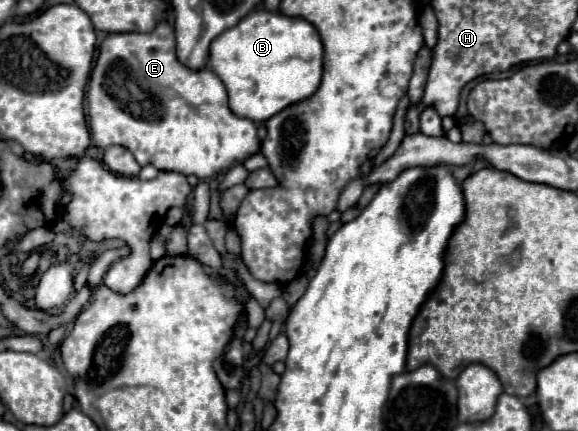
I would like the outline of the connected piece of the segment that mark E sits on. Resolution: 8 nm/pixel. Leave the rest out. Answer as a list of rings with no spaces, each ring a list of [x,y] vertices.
[[[166,20],[158,22],[150,34],[108,34],[100,44],[100,54],[88,84],[88,126],[92,144],[98,148],[120,144],[134,154],[140,166],[152,164],[158,170],[172,170],[186,176],[194,174],[198,178],[210,178],[212,174],[226,172],[230,166],[260,152],[254,122],[232,114],[228,108],[228,94],[220,78],[208,68],[192,72],[178,62],[174,30]]]

